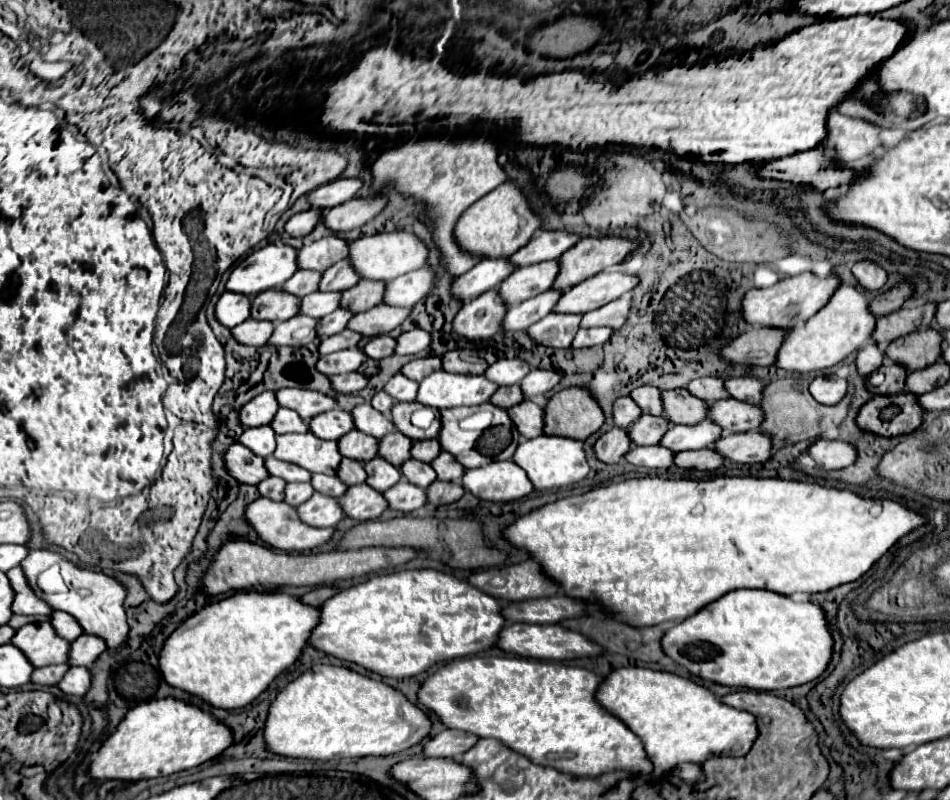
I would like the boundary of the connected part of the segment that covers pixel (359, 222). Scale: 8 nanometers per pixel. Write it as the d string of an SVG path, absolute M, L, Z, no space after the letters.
M371 195L363 199L351 199L349 203L341 203L325 213L325 227L331 233L349 233L353 229L363 227L385 207L385 199Z

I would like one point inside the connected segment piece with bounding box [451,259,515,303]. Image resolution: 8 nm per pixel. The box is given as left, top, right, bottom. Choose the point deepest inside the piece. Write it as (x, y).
(486, 275)

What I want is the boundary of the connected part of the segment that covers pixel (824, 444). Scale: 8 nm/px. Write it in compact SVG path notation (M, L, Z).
M815 441L813 445L809 445L807 455L817 465L821 465L823 471L831 471L831 469L841 469L853 463L855 451L853 447L841 441Z

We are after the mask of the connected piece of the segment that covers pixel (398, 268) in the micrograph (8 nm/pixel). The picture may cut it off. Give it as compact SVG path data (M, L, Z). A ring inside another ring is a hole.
M393 231L393 233L377 233L371 237L361 237L357 241L351 241L347 259L361 279L373 279L373 281L387 283L399 275L421 269L427 261L427 249L421 243L421 239L417 239L413 233Z

